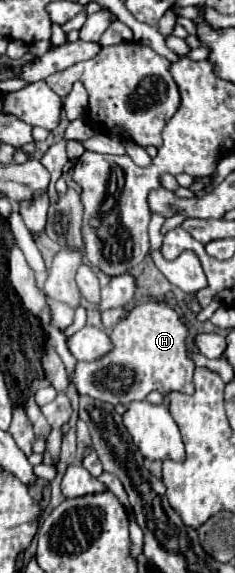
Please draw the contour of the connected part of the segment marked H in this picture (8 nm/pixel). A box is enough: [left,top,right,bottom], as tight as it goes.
[71,301,195,405]

